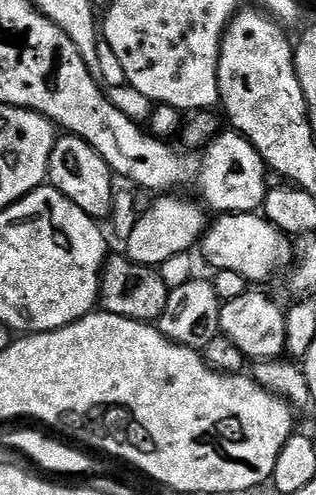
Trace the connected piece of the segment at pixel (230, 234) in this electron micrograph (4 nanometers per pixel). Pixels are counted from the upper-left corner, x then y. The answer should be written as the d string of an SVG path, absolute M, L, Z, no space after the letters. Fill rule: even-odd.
M260 213L252 214L223 214L214 217L208 223L207 229L201 235L199 243L199 251L205 257L205 262L210 266L210 271L216 272L239 272L239 276L243 276L246 283L249 284L265 284L268 278L273 278L277 273L288 271L295 261L295 246L291 241L290 235L285 234L275 224L271 224L268 218Z

